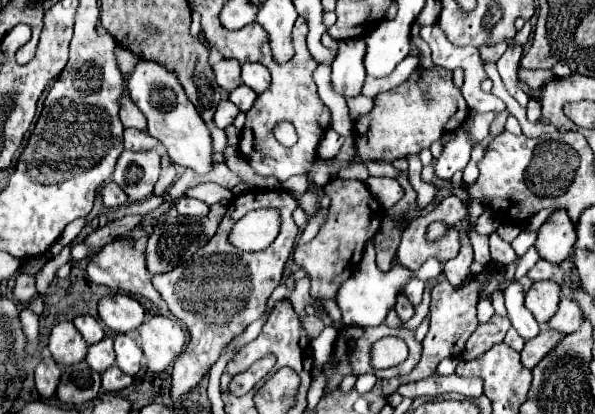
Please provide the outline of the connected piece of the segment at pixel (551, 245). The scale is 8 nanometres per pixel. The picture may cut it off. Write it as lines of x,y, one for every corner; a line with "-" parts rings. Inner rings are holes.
554,211
540,227
534,247
542,259
560,265
564,259
570,257
574,243
576,243
576,229
574,223
568,219
568,213

